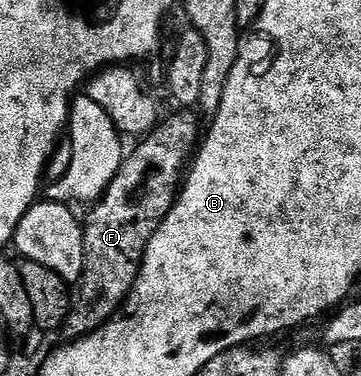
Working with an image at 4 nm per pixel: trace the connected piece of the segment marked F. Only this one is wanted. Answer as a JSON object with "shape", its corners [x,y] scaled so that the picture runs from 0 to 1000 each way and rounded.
{"shape":[[[490,290],[471,316],[449,314],[432,340],[382,378],[391,383],[343,415],[288,519],[255,543],[258,564],[233,577],[235,702],[191,790],[191,830],[175,872],[183,904],[227,902],[271,880],[332,827],[368,774],[407,652],[479,551],[507,468],[548,399],[562,327],[557,338],[535,301],[524,290]]]}

